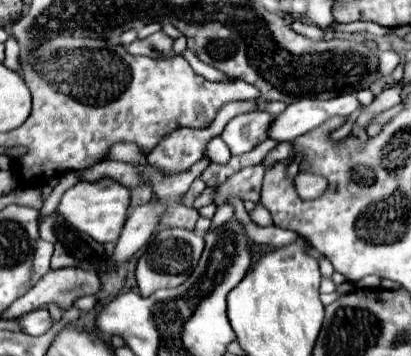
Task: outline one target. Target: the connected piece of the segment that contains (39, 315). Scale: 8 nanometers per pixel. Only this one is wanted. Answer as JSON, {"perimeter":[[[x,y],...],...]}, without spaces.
{"perimeter":[[[38,309],[20,317],[20,325],[28,335],[44,335],[52,327],[52,319],[48,309]]]}

